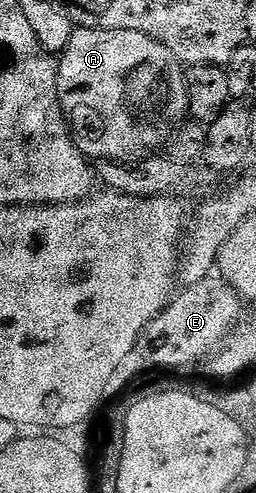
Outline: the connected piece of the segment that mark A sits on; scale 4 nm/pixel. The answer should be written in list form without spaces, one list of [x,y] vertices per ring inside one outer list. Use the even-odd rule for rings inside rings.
[[[96,27],[76,28],[57,64],[57,88],[65,122],[73,132],[79,150],[93,161],[113,159],[116,163],[130,165],[158,154],[189,115],[189,98],[185,95],[186,74],[186,68],[173,56],[171,49],[167,49],[167,45],[143,33],[102,31]],[[129,91],[134,99],[130,107]],[[137,114],[153,123],[137,123],[133,116]]]

